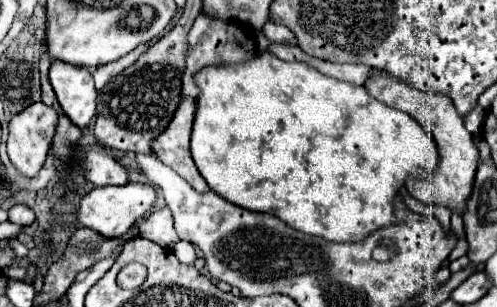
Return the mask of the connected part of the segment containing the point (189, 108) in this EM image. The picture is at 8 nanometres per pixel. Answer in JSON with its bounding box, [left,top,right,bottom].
[152,98,208,192]

